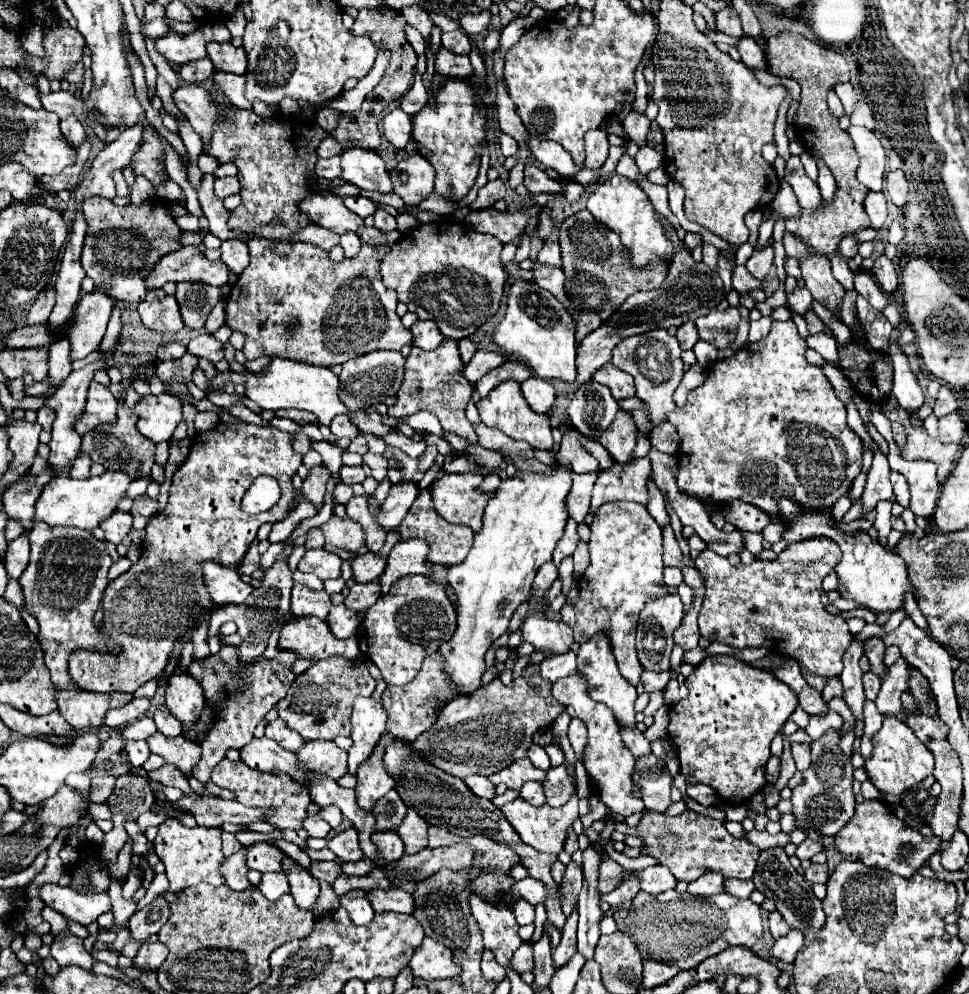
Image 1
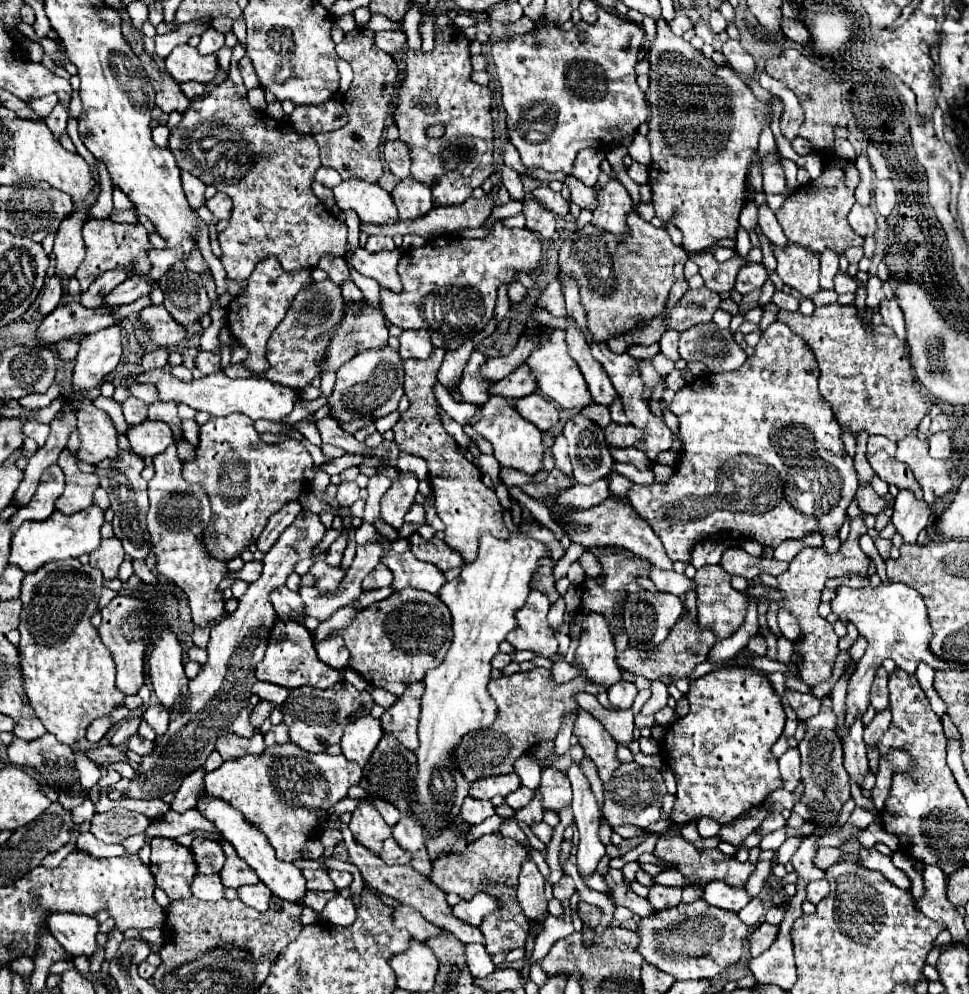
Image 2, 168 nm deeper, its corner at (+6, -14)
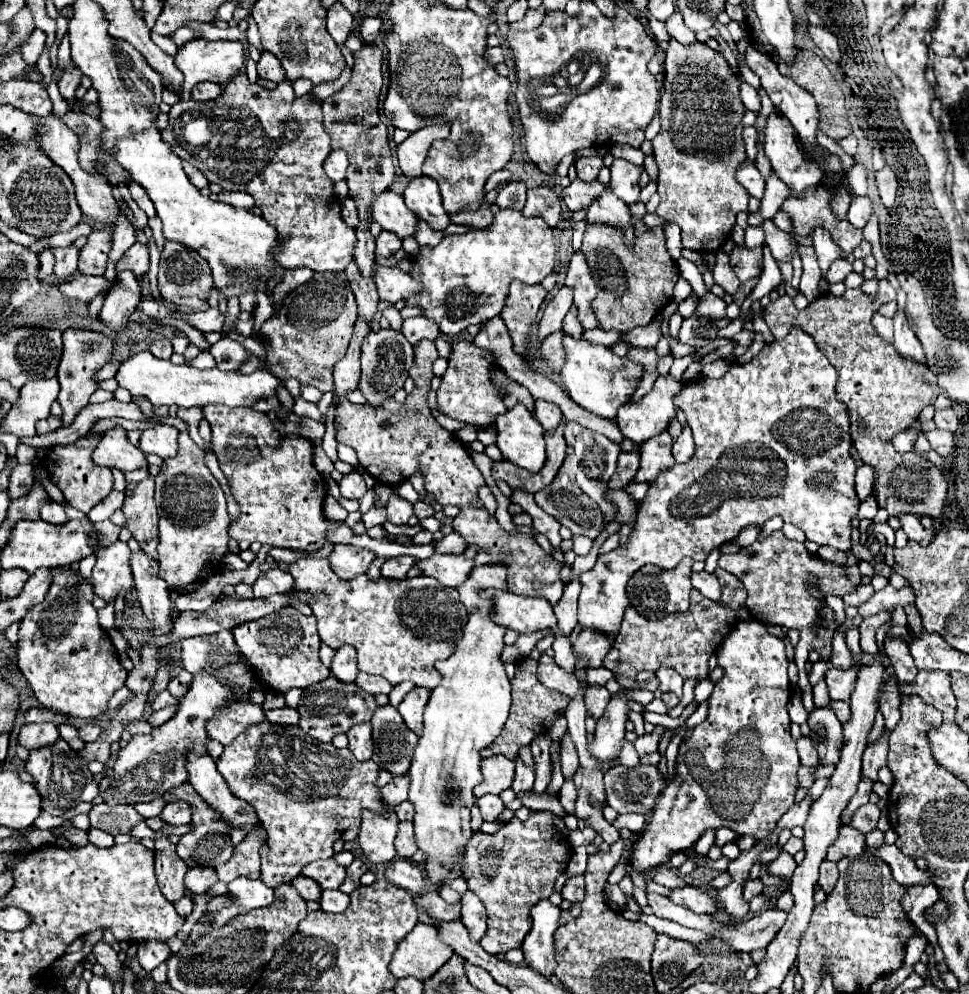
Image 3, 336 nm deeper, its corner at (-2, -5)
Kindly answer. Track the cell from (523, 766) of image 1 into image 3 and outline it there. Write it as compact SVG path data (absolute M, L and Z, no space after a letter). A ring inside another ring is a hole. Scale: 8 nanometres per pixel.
M494 755L488 759L482 759L482 783L476 785L474 795L482 797L486 793L502 793L504 789L508 789L512 785L512 777L514 777L514 761L502 757L502 755Z

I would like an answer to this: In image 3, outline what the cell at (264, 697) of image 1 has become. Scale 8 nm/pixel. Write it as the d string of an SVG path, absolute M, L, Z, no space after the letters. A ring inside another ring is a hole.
M172 801L164 807L164 811L160 813L160 817L166 821L166 823L172 823L172 825L184 825L184 823L190 823L190 811L188 809L188 803L186 801Z

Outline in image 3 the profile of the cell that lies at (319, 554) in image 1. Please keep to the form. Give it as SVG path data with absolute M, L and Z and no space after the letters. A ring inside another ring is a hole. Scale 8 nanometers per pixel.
M334 545L334 551L330 553L328 561L332 565L332 571L340 579L354 579L360 573L368 571L368 565L372 563L376 555L368 549L354 547L354 545Z

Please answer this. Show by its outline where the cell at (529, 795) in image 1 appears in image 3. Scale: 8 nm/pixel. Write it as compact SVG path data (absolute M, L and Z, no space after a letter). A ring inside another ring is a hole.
M516 759L516 777L512 783L514 793L520 795L526 791L532 791L532 785L534 785L534 771L530 767L526 767L520 759Z

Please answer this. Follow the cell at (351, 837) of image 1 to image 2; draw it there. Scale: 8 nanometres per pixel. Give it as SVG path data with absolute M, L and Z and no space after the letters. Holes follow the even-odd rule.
M330 870L330 878L336 884L336 892L348 888L352 884L352 874L350 872L338 872L338 870Z

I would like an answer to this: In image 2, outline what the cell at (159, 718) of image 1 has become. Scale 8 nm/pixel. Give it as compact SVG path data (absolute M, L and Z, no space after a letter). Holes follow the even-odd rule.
M152 704L144 712L144 720L156 730L158 736L164 734L164 730L168 730L168 716L170 716L170 712L162 704Z

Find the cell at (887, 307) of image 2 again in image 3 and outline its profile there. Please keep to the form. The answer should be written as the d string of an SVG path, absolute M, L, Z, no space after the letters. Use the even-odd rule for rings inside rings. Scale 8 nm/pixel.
M896 311L894 317L894 347L896 351L902 355L902 357L910 357L918 363L926 363L926 357L924 357L924 351L922 351L922 345L920 341L916 341L910 325L908 325L908 319L906 319L906 313L904 311Z

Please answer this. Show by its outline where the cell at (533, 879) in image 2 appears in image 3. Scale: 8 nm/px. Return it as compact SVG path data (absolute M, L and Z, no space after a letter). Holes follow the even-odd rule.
M548 899L538 901L532 907L532 929L522 943L524 961L534 971L542 973L544 977L554 973L556 959L554 959L554 931L560 927L560 907L554 907Z

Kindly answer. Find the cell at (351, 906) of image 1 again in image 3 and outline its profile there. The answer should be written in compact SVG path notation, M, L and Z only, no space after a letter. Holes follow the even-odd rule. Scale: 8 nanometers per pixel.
M328 889L322 893L320 907L328 913L342 913L350 905L350 895L342 893L340 889Z

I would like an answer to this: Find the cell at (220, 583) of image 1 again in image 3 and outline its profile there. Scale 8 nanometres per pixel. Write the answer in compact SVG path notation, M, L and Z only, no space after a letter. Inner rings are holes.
M180 433L178 453L166 459L156 475L156 505L160 517L160 541L158 541L158 565L160 577L170 585L190 585L198 579L210 579L212 567L220 567L222 557L228 553L228 525L226 497L218 479L204 465L202 449Z

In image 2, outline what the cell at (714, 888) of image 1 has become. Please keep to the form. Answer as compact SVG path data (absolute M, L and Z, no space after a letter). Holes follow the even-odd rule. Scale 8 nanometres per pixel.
M720 880L706 884L702 898L712 906L732 910L732 912L740 912L750 902L750 896L744 888L734 888L734 886L728 886L726 882L720 882Z

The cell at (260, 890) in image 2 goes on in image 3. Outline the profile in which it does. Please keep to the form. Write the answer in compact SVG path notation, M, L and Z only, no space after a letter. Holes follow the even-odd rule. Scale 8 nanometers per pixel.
M236 877L236 881L228 883L228 893L236 899L236 903L216 913L214 917L216 927L230 923L232 917L236 917L238 913L248 913L250 909L258 909L274 901L274 889L268 889L268 885L264 885L262 879Z

